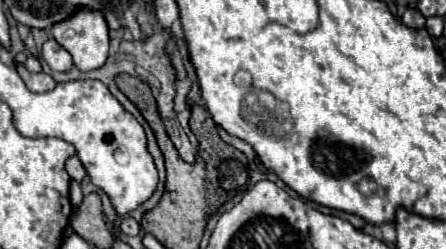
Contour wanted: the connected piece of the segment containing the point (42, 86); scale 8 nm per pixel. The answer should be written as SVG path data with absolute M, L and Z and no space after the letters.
M18 65L16 69L18 69L20 77L24 79L26 87L34 93L46 93L46 91L52 91L56 87L56 81L46 73L30 73L24 65Z

